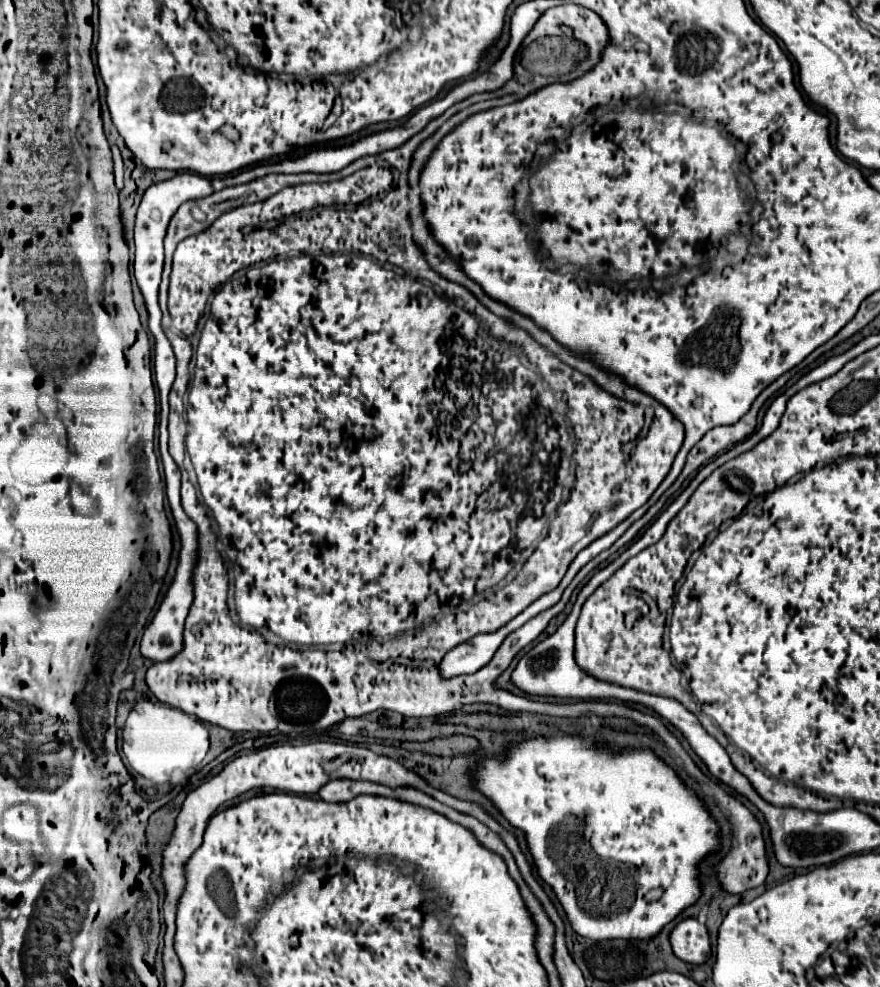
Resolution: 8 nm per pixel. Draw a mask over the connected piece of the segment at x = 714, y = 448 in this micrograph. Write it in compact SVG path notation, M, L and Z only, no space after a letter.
M757 400L753 404L753 408L737 424L717 426L717 428L709 430L687 454L687 462L685 462L685 468L681 472L681 478L687 478L689 474L693 474L697 468L701 468L705 462L715 458L725 448L729 448L729 446L745 440L747 436L751 436L755 432L755 426L757 426L757 414L759 414L761 404L763 402Z

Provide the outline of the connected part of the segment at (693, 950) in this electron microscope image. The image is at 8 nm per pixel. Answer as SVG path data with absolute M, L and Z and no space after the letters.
M687 918L675 926L671 932L671 946L675 956L689 964L705 964L711 958L707 928L695 918Z

